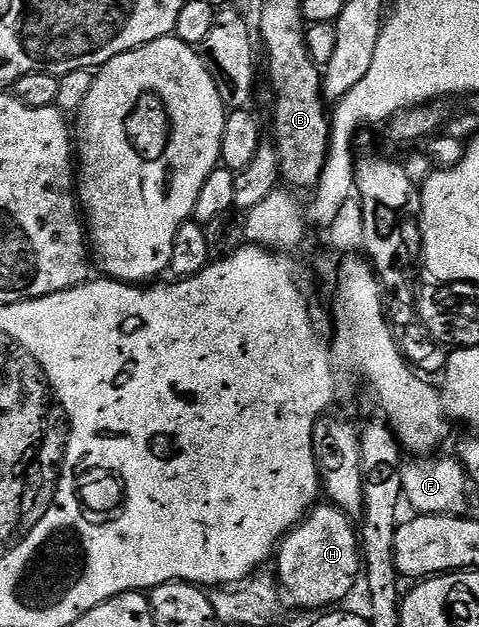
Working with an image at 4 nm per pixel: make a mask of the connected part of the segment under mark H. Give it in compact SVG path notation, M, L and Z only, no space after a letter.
M329 503L322 504L319 504L317 507L311 509L306 520L303 521L302 524L300 525L295 525L294 528L291 529L290 532L287 533L286 536L282 538L276 550L276 562L278 561L278 569L276 568L276 577L277 580L280 582L281 588L285 590L285 592L286 589L288 592L290 592L291 599L294 600L295 603L298 604L300 608L318 609L317 611L329 610L331 607L337 606L334 605L337 603L337 601L344 600L345 597L348 596L349 593L353 591L354 584L356 584L357 581L359 584L360 574L363 572L364 569L364 562L360 552L360 537L359 534L356 532L355 522L352 520L351 517L349 517L347 513L342 512L341 509Z

